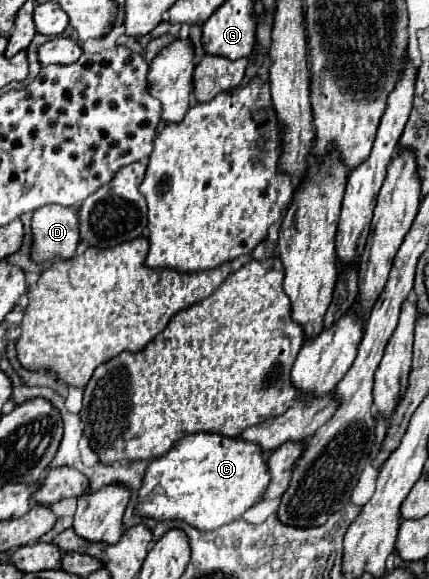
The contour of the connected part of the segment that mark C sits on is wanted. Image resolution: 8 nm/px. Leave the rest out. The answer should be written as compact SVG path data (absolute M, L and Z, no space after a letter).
M193 433L177 441L165 455L151 461L143 473L143 483L137 495L135 513L139 517L151 517L155 521L185 521L199 531L213 531L239 519L249 507L261 501L269 485L269 473L265 465L265 455L259 445L251 445L241 439L229 439L215 433Z

